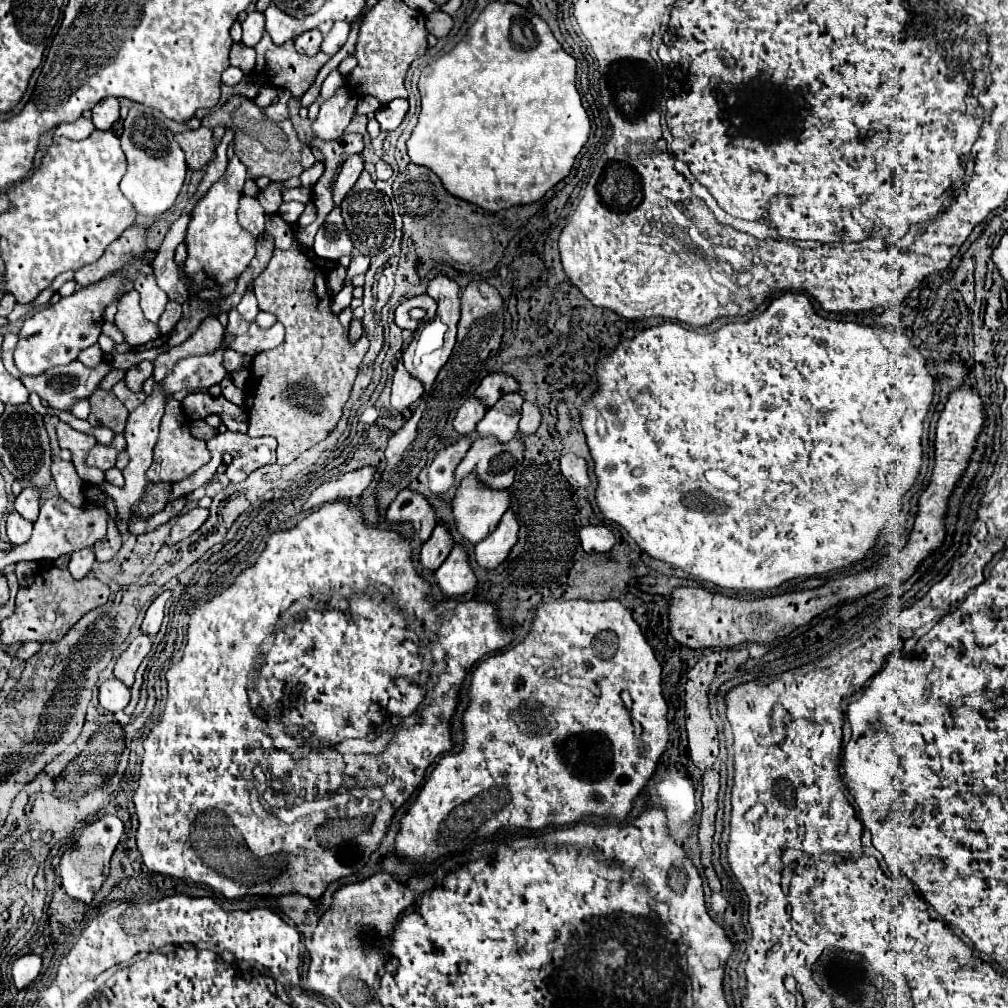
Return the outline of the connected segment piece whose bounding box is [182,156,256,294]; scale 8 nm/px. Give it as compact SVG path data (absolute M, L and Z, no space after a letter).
M234 156L228 162L226 174L208 190L208 194L196 204L192 212L184 238L188 256L182 264L182 272L188 278L190 294L196 294L202 288L216 288L220 284L226 284L228 280L240 276L254 258L256 238L250 232L246 232L236 218L238 200L242 196L242 186L246 178L246 166L238 160L238 156Z

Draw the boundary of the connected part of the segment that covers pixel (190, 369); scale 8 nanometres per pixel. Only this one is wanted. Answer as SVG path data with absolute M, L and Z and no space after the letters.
M226 334L222 338L222 344L214 352L182 358L172 368L172 372L158 382L158 386L162 386L164 400L168 400L172 394L176 394L182 388L194 390L194 388L210 388L214 384L220 384L228 374L226 368L222 366L222 356L228 350L232 338L234 334Z

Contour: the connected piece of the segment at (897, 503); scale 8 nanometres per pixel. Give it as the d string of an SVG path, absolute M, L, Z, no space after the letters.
M786 292L780 298L776 298L766 308L766 312L762 312L760 316L754 316L754 318L742 320L742 322L730 322L730 324L722 326L716 332L694 332L694 330L682 328L680 324L674 324L674 322L666 322L666 324L660 324L656 328L648 328L648 330L640 332L636 338L622 340L614 348L612 354L596 360L594 372L596 372L598 390L580 408L580 414L582 414L582 422L580 424L582 424L582 430L586 434L586 444L590 448L590 456L594 460L594 474L598 478L596 504L598 504L600 512L604 514L604 518L608 518L608 520L620 524L622 528L626 528L626 532L634 538L634 542L640 546L640 550L646 552L650 558L668 562L668 564L672 564L676 568L682 568L684 572L688 572L688 574L692 574L692 576L696 576L700 580L712 582L712 584L722 586L722 588L732 588L732 590L770 590L770 588L776 588L782 582L792 580L792 578L820 576L820 574L826 574L830 570L844 568L844 566L850 566L852 562L862 560L866 556L866 552L876 544L882 528L894 516L898 516L902 512L902 496L914 486L914 482L916 482L916 478L920 474L920 468L922 468L922 444L920 444L922 422L924 422L924 418L926 418L926 414L930 410L932 396L934 396L934 378L932 378L930 370L926 368L926 358L910 344L910 340L906 338L902 327L886 326L879 328L876 326L862 326L862 324L856 324L856 322L842 322L842 320L822 318L822 316L818 316L812 310L812 304L810 304L808 296L804 296L804 294Z

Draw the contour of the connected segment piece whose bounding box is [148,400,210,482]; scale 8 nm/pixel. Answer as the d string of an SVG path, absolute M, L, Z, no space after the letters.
M168 400L166 410L160 422L160 436L154 446L154 462L148 470L150 482L180 482L194 474L198 468L202 468L210 460L210 452L206 448L206 442L192 438L190 424L182 412L182 406L178 400Z

